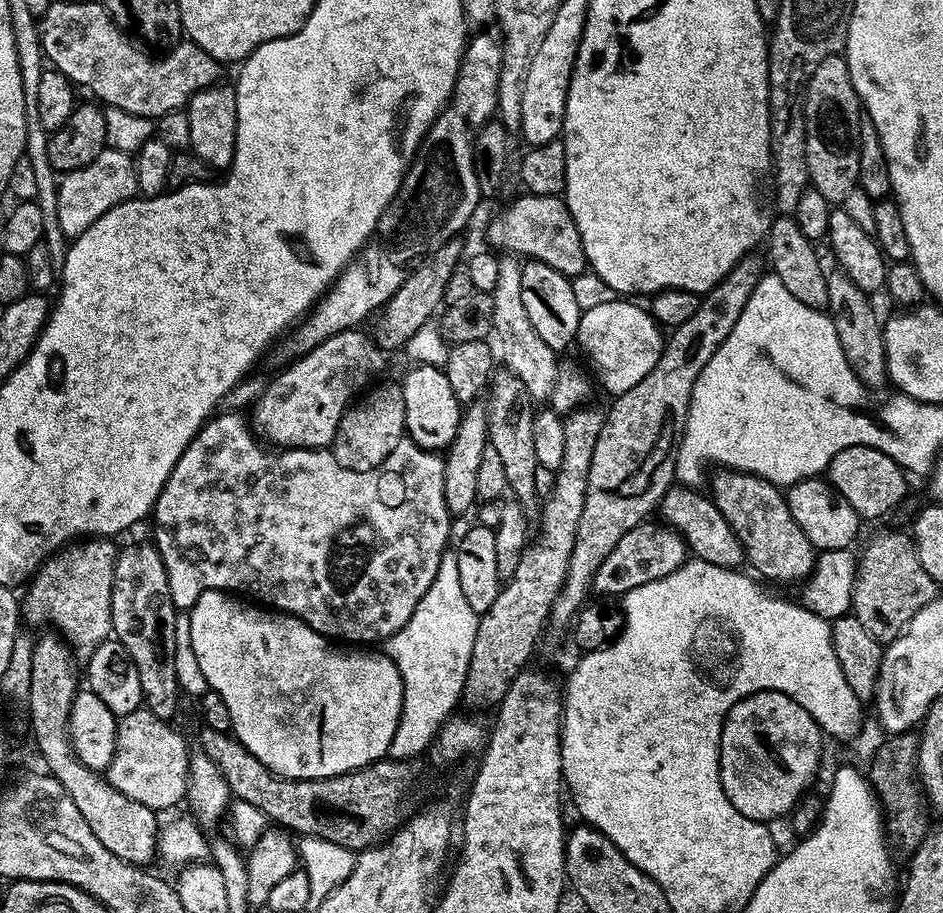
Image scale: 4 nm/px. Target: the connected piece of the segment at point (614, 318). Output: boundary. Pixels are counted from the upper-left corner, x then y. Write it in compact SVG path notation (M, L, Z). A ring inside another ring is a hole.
M626 298L597 305L580 315L577 345L603 373L602 384L617 396L636 386L654 368L664 348L665 337L651 313Z

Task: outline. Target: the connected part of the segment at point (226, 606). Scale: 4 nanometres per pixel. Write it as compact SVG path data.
M203 592L197 598L196 605L190 610L190 642L193 644L194 654L201 662L212 660L214 667L224 668L222 691L225 697L230 698L232 705L232 732L244 745L244 749L254 754L254 758L258 758L258 762L262 762L272 772L278 773L279 776L288 776L291 780L321 780L331 776L341 776L347 772L357 772L359 768L365 768L367 764L374 764L377 760L385 759L404 709L404 687L396 663L380 650L353 650L348 646L337 646L329 637L314 631L310 625L297 616L261 610L251 603L248 605L243 602L248 603L227 592Z

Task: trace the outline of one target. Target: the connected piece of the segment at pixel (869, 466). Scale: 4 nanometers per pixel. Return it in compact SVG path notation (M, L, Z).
M850 446L834 454L826 469L828 484L832 485L842 498L846 498L849 506L865 521L876 520L879 516L886 515L891 508L898 507L908 492L907 479L909 480L909 477L904 469L894 462L894 458L870 446Z

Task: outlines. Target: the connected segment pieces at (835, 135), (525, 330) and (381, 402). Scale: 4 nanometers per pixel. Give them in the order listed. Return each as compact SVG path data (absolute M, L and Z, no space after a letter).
M843 55L826 58L808 83L804 95L805 126L806 126L806 166L811 187L822 194L828 203L840 206L844 199L858 188L858 156L860 154L860 118L862 105L860 95L854 90L854 82L850 78L850 66Z
M504 254L500 256L500 261L498 262L498 282L494 286L494 290L492 291L491 295L493 298L493 324L492 324L492 332L494 333L494 340L495 343L498 345L500 343L500 348L504 351L504 364L503 367L507 369L507 371L513 372L514 374L518 374L518 378L522 378L522 386L526 386L526 390L528 391L529 397L533 401L539 402L539 400L547 401L549 397L552 395L552 391L554 390L554 386L556 385L556 370L558 367L558 352L554 349L551 349L546 343L542 342L541 335L538 334L536 330L534 330L533 323L530 322L529 315L526 314L526 307L525 303L522 302L522 268L521 268L521 261L517 259L515 255L512 254Z
M388 382L378 387L374 392L369 391L359 402L349 405L339 420L338 430L335 431L335 438L330 445L330 451L335 461L343 469L354 470L355 473L368 473L376 469L378 465L386 460L398 448L399 442L406 438L407 428L405 426L405 396L404 389L399 383Z

